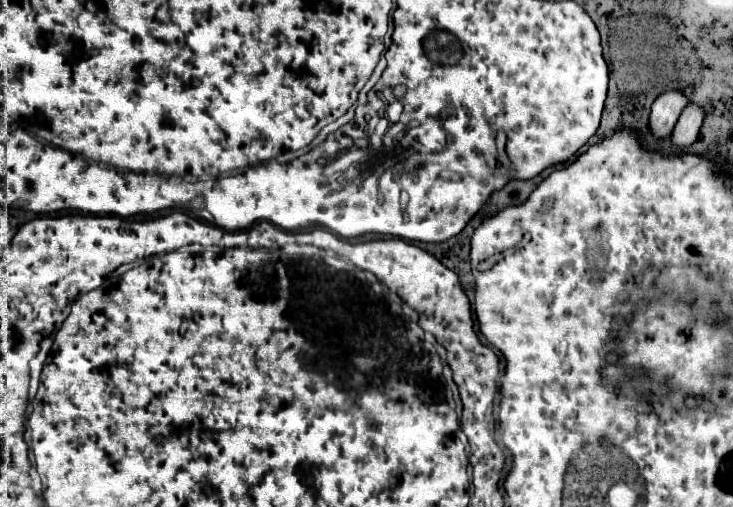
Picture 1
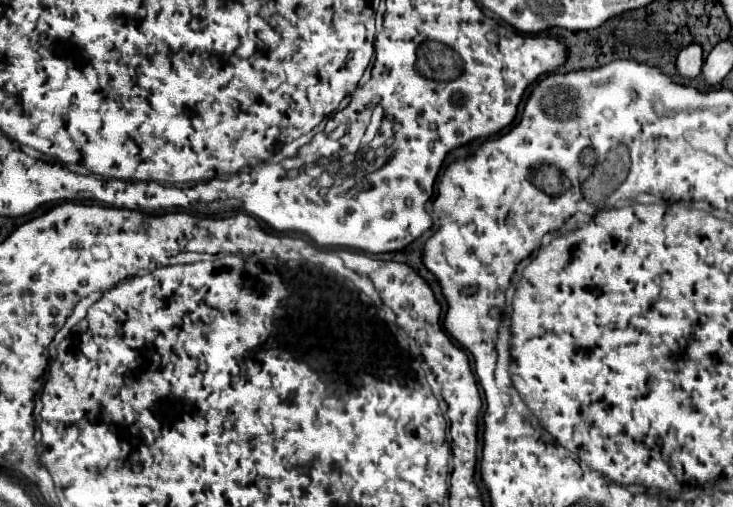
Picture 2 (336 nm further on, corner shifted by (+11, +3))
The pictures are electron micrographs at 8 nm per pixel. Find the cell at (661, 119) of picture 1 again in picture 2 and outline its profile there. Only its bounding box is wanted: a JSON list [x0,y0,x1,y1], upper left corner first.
[678,44,704,80]

